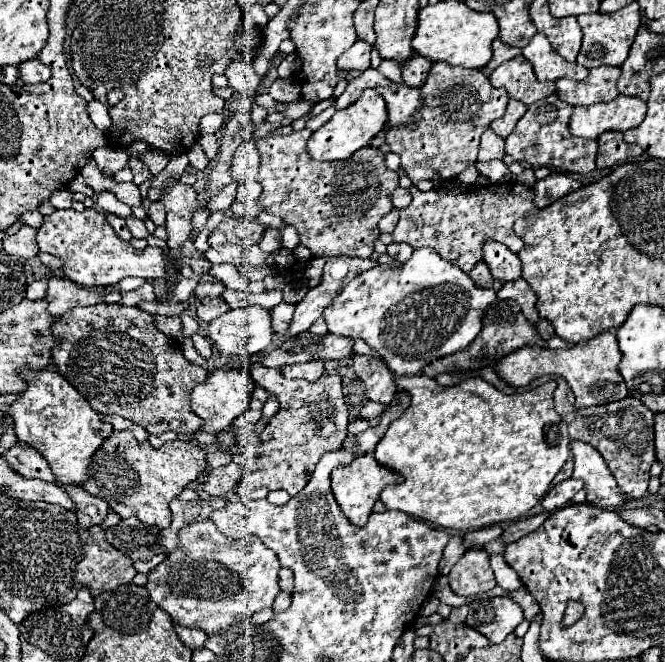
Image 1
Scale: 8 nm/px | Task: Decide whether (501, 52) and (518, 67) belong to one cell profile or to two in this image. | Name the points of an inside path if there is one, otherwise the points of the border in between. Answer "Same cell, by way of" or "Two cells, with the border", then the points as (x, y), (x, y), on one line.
Two cells, with the border (488, 71), (496, 69), (499, 65), (501, 65), (501, 63), (504, 63), (509, 59), (513, 59), (513, 57), (518, 57), (519, 55), (522, 55)

